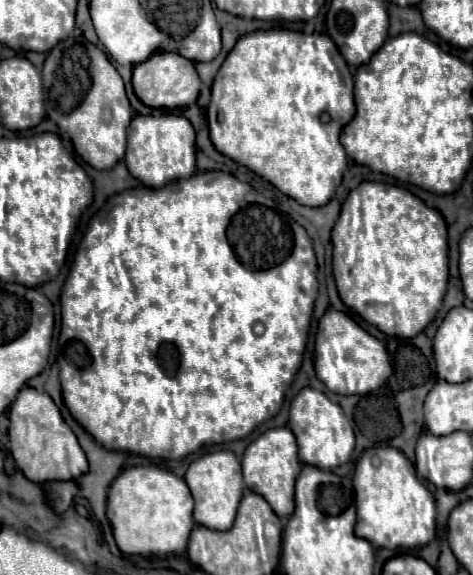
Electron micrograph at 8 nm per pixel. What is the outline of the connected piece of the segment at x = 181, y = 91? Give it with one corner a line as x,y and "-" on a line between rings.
157,52
151,54
145,62
133,66
133,88
137,98
151,108
185,108
193,104
201,90
201,80
195,72
195,62
183,58
177,52

